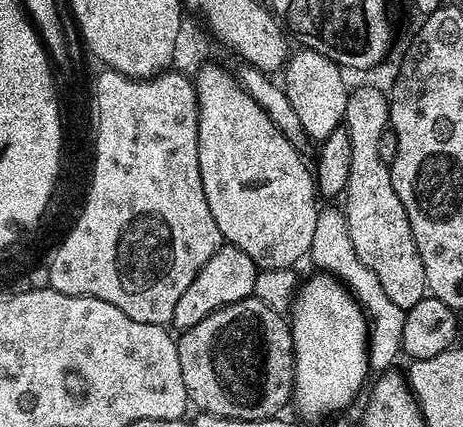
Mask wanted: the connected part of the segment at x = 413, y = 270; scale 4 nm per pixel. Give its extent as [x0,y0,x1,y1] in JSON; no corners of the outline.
[341,83,429,312]

